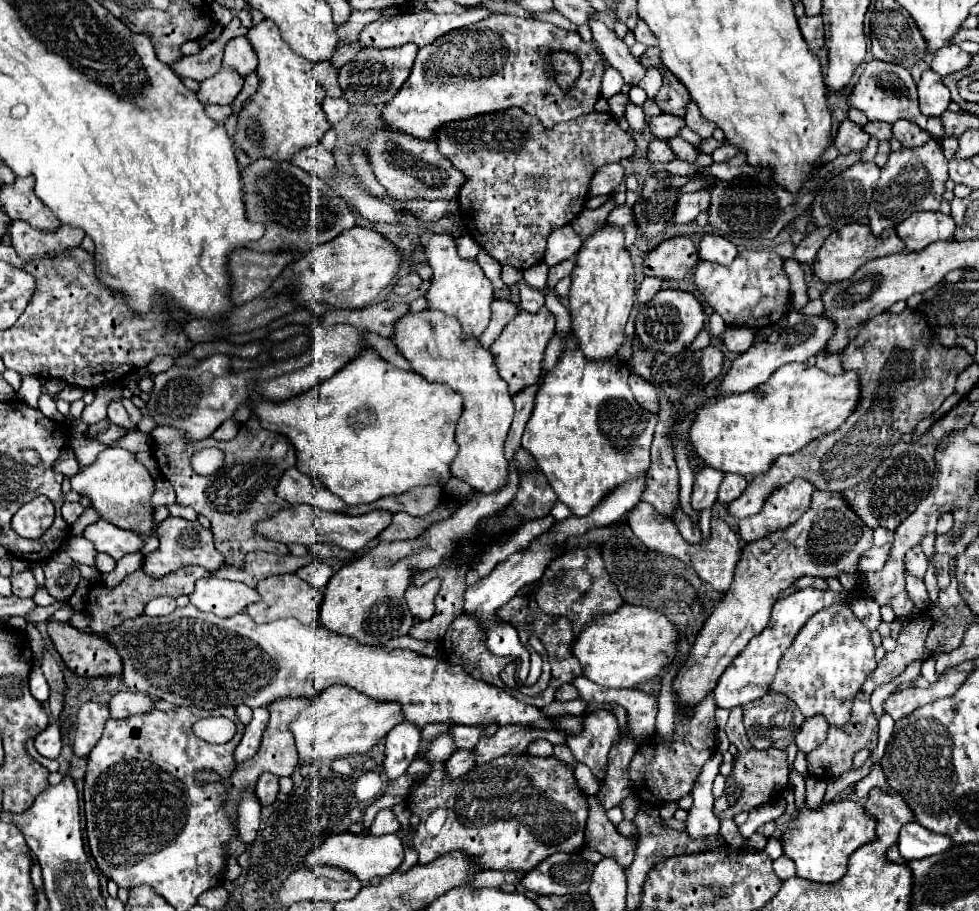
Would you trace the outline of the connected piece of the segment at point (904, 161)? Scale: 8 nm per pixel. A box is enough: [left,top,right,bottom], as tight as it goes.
[868,140,948,236]

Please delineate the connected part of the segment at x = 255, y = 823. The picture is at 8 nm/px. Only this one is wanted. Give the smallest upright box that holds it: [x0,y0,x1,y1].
[238,796,260,844]

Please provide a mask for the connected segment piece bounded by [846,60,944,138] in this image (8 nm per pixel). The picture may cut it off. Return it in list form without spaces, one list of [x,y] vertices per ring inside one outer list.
[[[870,60],[870,64],[860,74],[856,86],[852,86],[846,102],[848,102],[848,106],[862,110],[868,116],[868,120],[880,120],[880,122],[892,124],[898,118],[904,118],[904,120],[916,122],[922,130],[930,132],[936,138],[942,138],[942,134],[944,134],[940,118],[930,118],[920,112],[920,106],[916,100],[916,82],[912,80],[910,72],[906,68],[900,68],[898,64]]]

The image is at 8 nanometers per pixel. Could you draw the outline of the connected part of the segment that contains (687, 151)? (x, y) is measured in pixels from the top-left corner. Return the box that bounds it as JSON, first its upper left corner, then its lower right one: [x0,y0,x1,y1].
[668,138,700,162]

